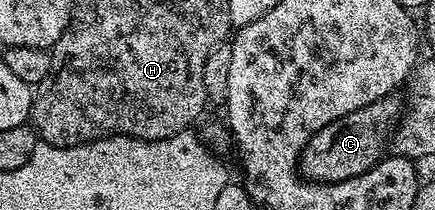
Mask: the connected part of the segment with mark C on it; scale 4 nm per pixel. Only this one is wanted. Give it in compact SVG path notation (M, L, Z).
M389 95L374 103L357 106L349 110L347 116L324 125L316 133L311 134L301 148L301 155L300 152L298 155L300 175L316 184L332 184L360 177L365 171L372 169L385 154L390 126L401 116L402 101L398 98L399 96Z

